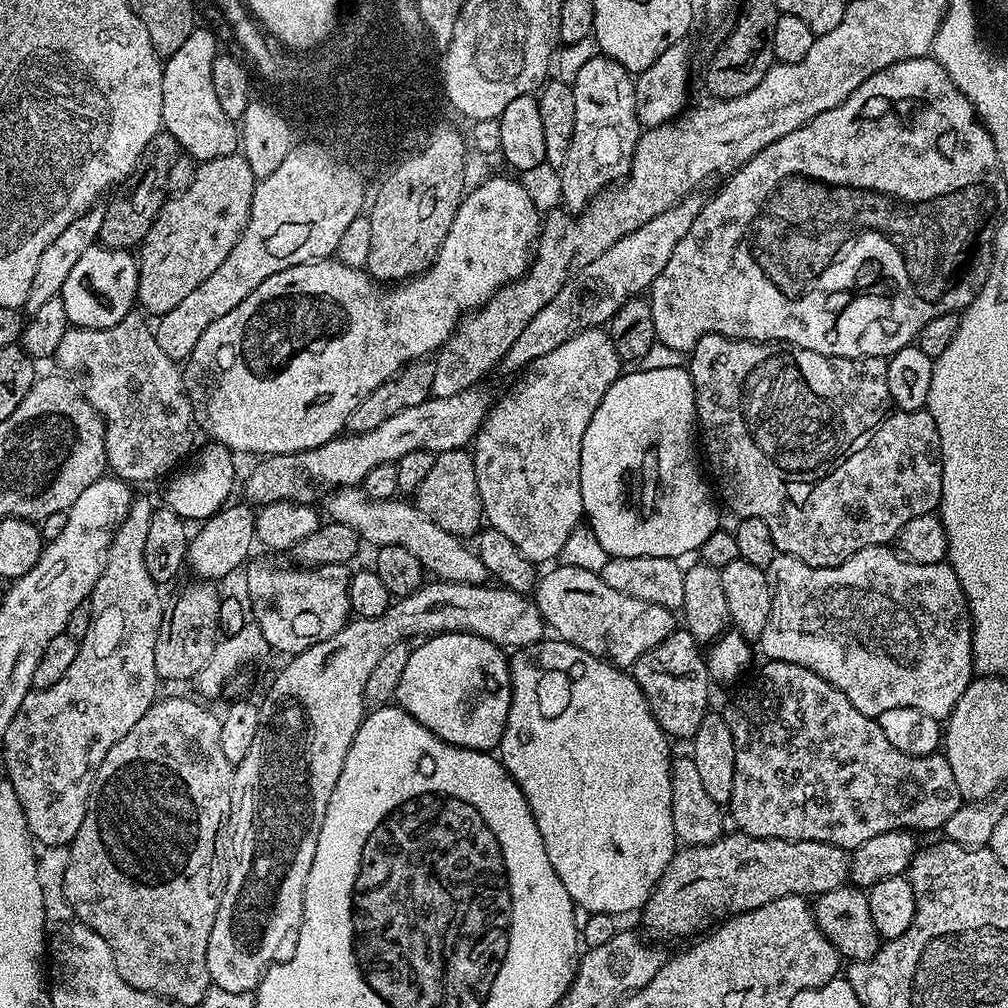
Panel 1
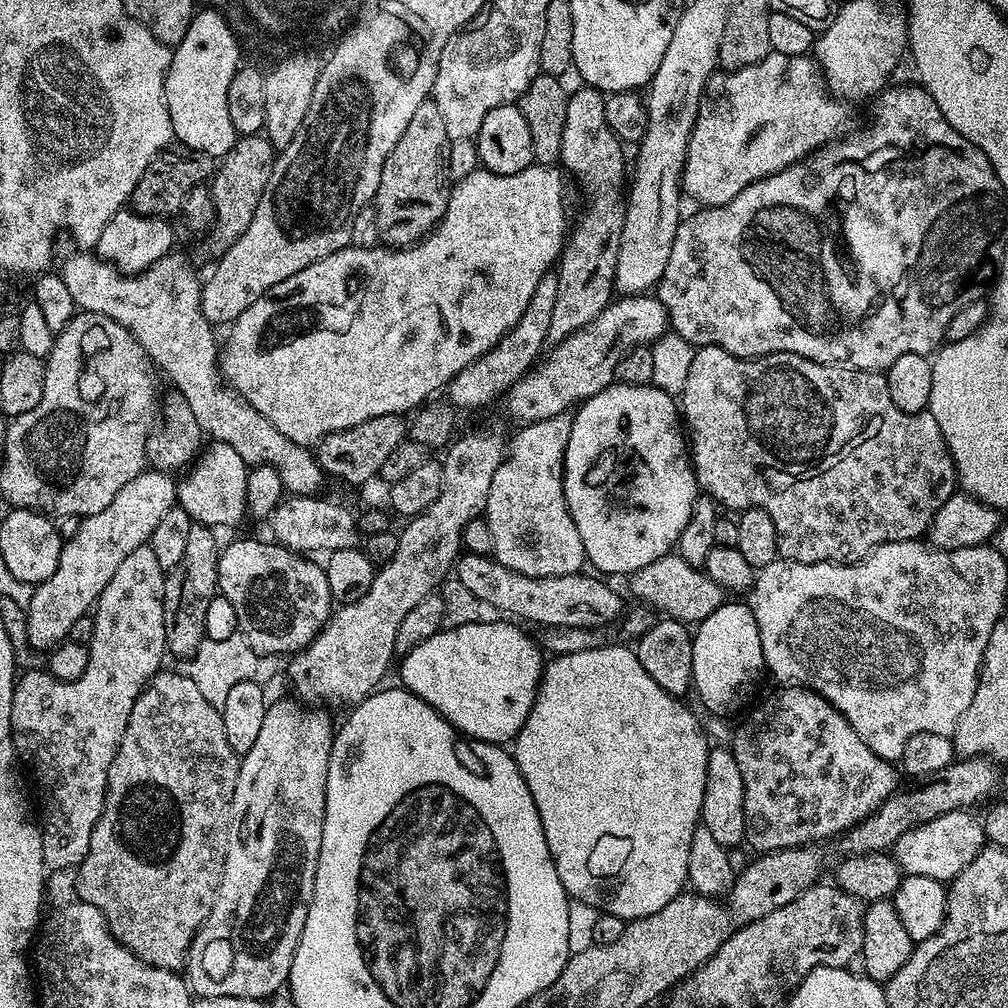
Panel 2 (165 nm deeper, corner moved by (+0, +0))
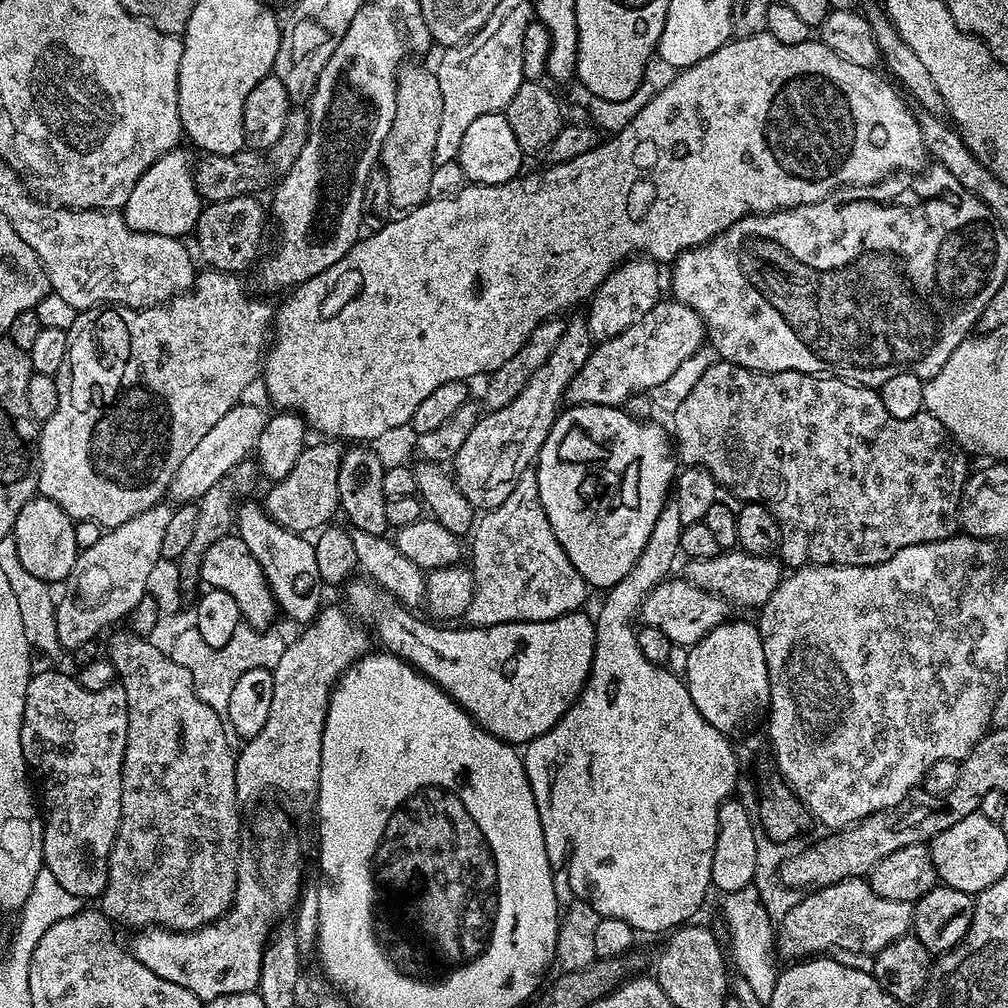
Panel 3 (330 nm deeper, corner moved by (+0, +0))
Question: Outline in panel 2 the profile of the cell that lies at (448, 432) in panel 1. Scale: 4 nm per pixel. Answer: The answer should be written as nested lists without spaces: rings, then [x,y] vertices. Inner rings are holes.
[[[655,295],[620,296],[615,302],[609,304],[606,310],[602,310],[597,320],[567,336],[561,344],[555,345],[551,349],[552,353],[549,351],[542,362],[537,363],[516,384],[512,385],[506,393],[508,401],[505,402],[504,408],[520,426],[542,422],[546,418],[554,418],[558,414],[575,409],[581,402],[589,400],[591,396],[598,394],[616,380],[616,367],[621,356],[624,356],[631,348],[653,345],[660,336],[669,331],[669,328],[668,311]]]

